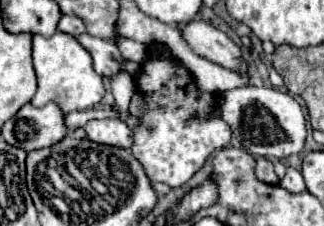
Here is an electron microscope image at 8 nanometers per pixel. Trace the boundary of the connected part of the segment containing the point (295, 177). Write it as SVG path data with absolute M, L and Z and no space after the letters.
M288 169L288 173L286 173L286 177L280 181L280 185L286 189L286 191L290 191L290 193L302 193L306 187L304 187L304 179L302 179L302 173L300 171L296 171L296 169Z

